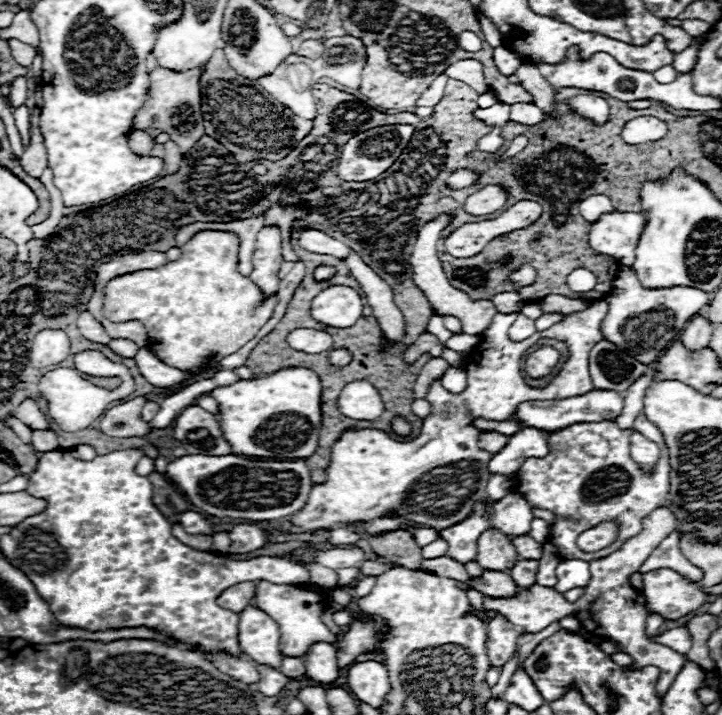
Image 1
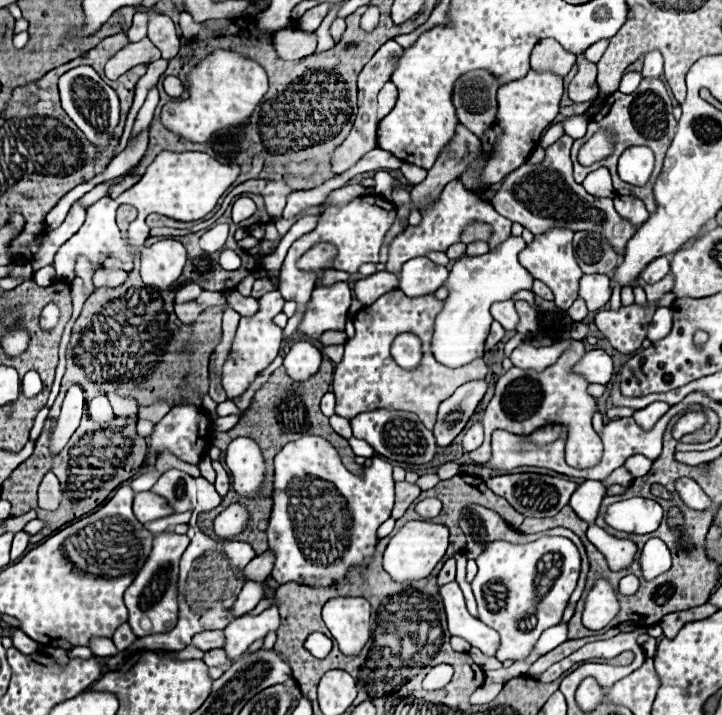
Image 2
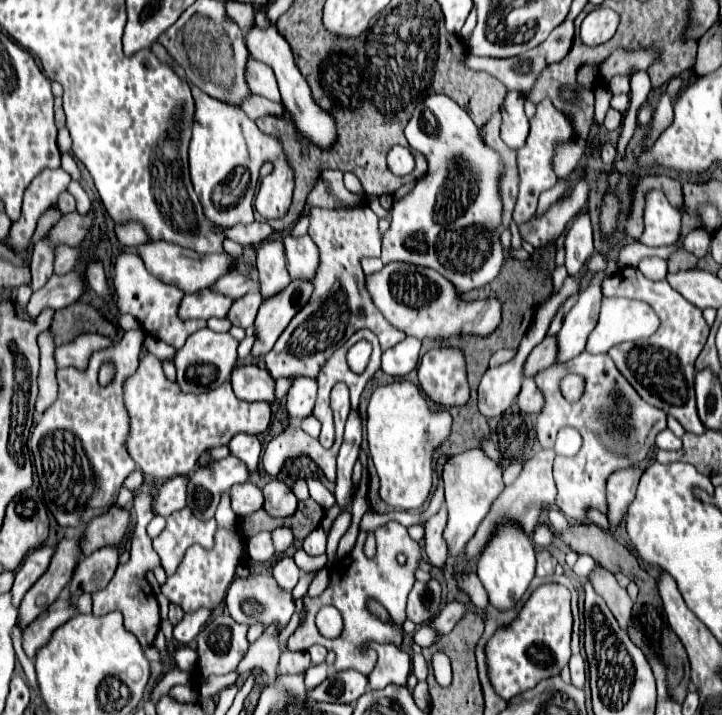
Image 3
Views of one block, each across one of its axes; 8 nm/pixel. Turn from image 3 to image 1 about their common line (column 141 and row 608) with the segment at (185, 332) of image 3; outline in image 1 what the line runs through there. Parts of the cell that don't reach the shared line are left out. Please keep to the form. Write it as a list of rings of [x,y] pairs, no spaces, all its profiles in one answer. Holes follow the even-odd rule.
[[[266,580],[258,582],[256,596],[254,596],[254,606],[262,608],[262,612],[266,612],[280,626],[282,656],[294,656],[294,658],[302,658],[306,654],[306,650],[310,648],[310,644],[316,644],[316,642],[336,644],[338,642],[338,638],[332,634],[332,630],[320,620],[320,614],[326,608],[326,604],[328,602],[320,594],[302,590],[292,584],[272,584]]]

